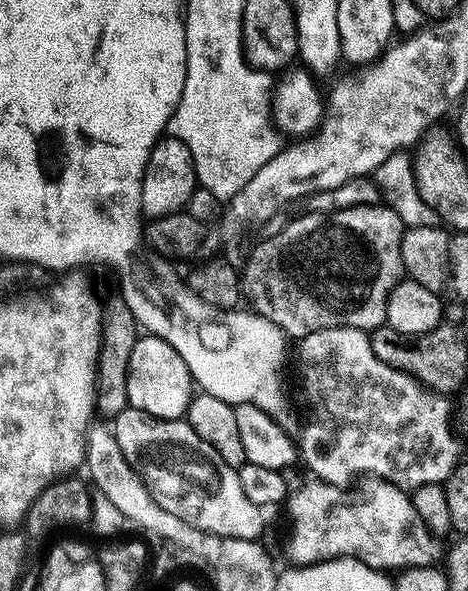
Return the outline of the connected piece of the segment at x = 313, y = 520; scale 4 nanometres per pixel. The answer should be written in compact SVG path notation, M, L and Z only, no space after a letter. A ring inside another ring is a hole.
M315 479L309 480L309 485L304 485L300 490L293 492L286 502L286 510L288 509L288 517L292 520L292 534L288 537L288 557L293 566L307 567L309 565L316 565L320 561L332 561L335 557L354 557L357 561L366 563L372 569L379 569L381 571L403 571L405 569L418 569L426 567L427 565L435 566L436 561L441 560L442 551L440 555L440 545L442 545L441 538L435 537L433 533L426 527L426 523L422 523L422 515L418 515L418 511L414 511L414 503L411 496L405 490L398 489L394 485L387 483L364 483L361 489L357 487L341 487L338 485L328 485L325 481L318 481Z

